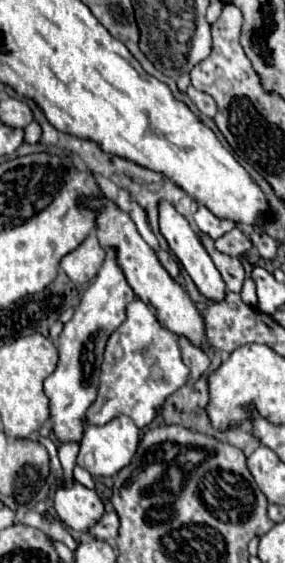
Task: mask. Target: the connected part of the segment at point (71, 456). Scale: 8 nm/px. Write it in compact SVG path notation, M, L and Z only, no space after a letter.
M63 442L57 450L61 468L63 468L63 486L67 488L67 484L75 484L73 478L73 468L75 468L75 458L79 452L79 442Z

